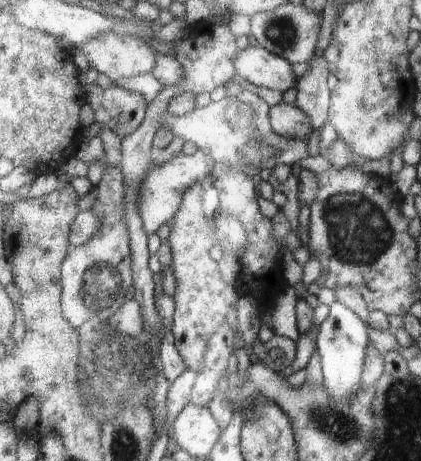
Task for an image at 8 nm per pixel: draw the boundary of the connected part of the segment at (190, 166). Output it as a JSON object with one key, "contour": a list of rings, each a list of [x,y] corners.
{"contour":[[[199,150],[194,155],[181,153],[173,157],[169,162],[163,163],[159,167],[153,167],[142,180],[138,190],[138,209],[142,218],[143,228],[148,236],[156,233],[163,224],[169,224],[175,212],[179,208],[179,200],[185,188],[195,182],[203,180],[208,171],[210,161],[203,151]]]}

